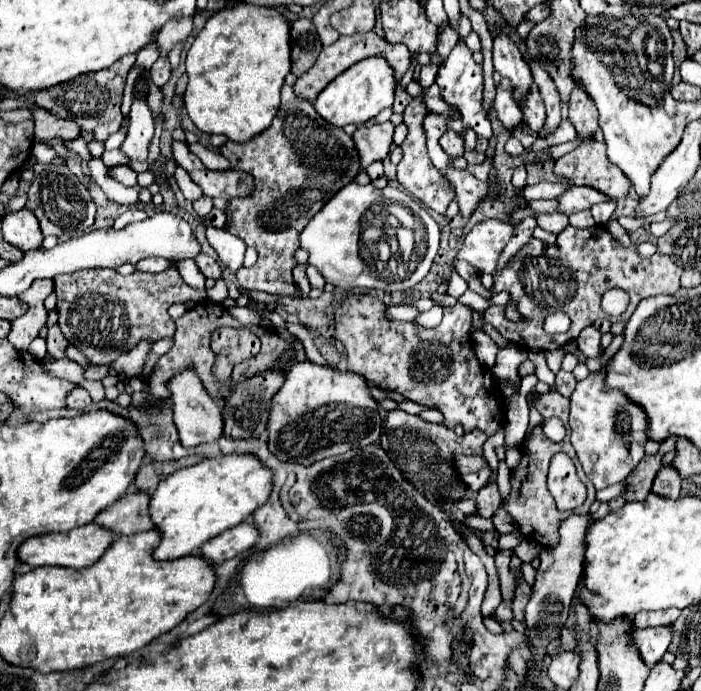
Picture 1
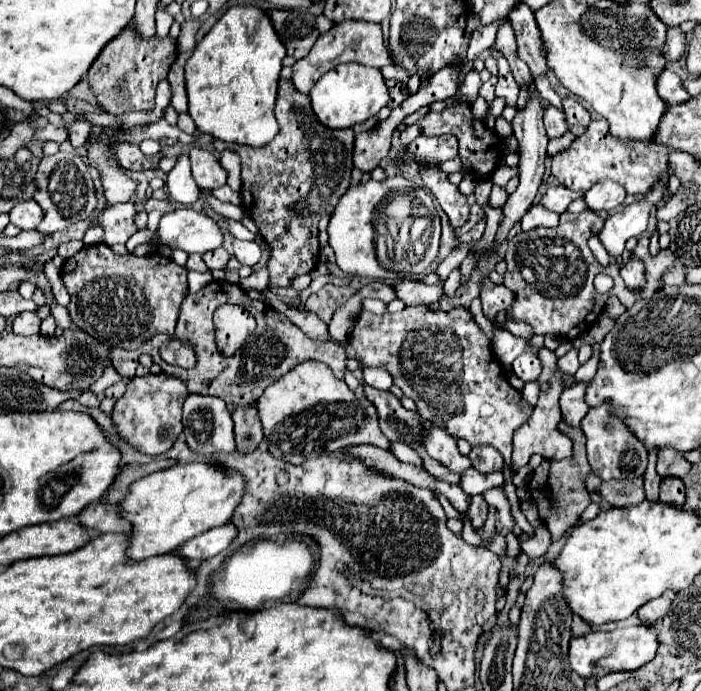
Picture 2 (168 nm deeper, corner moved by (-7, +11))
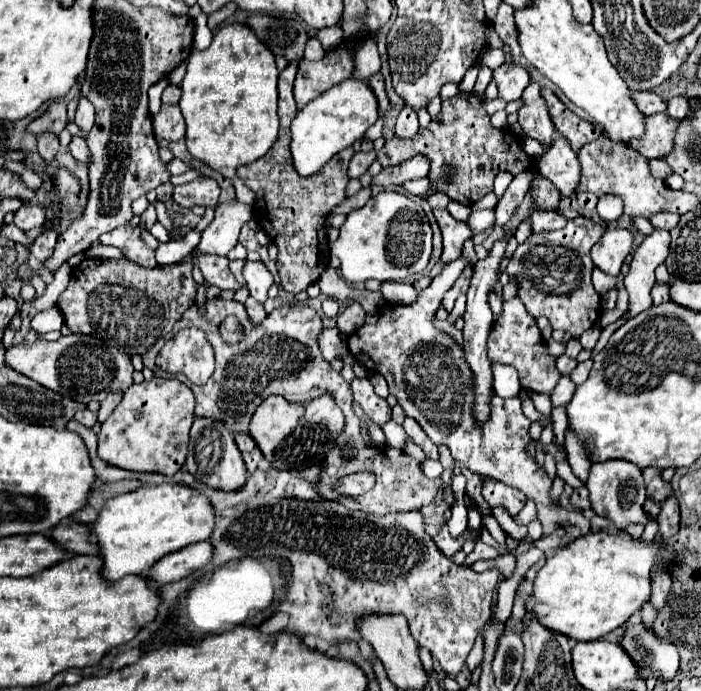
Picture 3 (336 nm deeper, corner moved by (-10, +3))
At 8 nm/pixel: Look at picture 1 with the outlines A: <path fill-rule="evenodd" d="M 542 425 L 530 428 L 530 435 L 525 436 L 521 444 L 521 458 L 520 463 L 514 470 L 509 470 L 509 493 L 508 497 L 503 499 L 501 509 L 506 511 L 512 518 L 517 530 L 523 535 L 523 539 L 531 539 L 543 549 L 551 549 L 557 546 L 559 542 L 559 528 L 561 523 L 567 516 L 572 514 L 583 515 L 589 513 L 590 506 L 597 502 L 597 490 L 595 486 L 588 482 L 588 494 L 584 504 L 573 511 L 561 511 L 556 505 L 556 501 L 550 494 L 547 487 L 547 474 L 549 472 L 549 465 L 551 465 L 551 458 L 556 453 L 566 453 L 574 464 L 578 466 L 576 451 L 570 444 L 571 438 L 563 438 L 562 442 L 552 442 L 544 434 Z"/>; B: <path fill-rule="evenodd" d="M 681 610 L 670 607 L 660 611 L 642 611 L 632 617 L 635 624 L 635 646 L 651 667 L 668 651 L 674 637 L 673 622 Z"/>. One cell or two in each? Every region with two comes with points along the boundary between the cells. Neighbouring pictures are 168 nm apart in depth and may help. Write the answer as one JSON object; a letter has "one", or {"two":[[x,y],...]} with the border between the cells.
{"A":"one","B":{"two":[[671,625],[656,625],[635,629]]}}

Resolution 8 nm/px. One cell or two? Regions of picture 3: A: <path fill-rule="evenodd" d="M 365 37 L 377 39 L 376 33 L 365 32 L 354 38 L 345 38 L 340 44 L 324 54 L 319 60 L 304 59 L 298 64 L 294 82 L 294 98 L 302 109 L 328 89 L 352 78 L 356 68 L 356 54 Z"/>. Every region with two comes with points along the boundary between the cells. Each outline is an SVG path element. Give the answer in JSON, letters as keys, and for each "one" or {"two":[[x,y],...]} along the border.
{"A":"one"}

